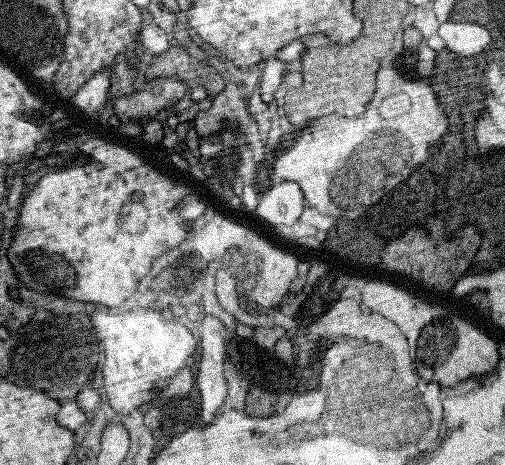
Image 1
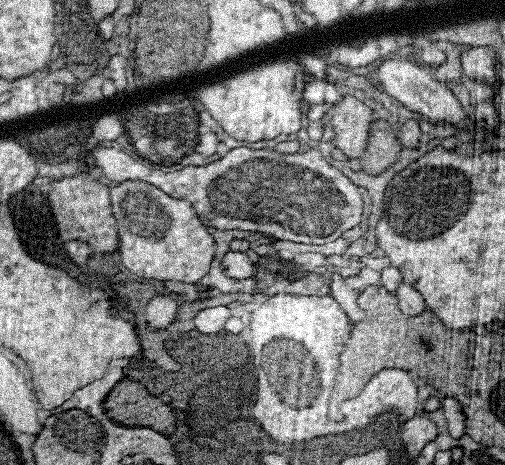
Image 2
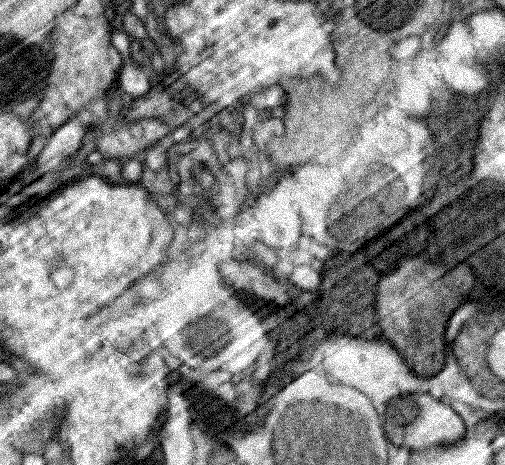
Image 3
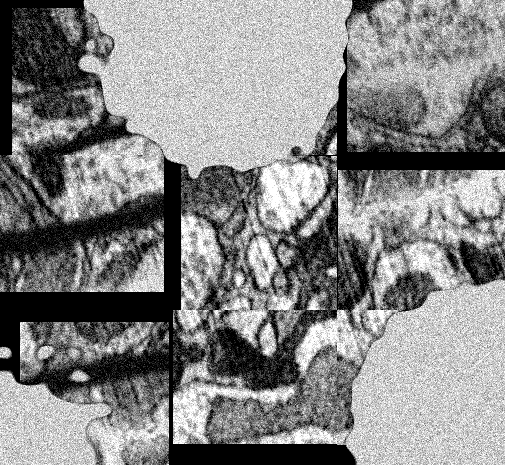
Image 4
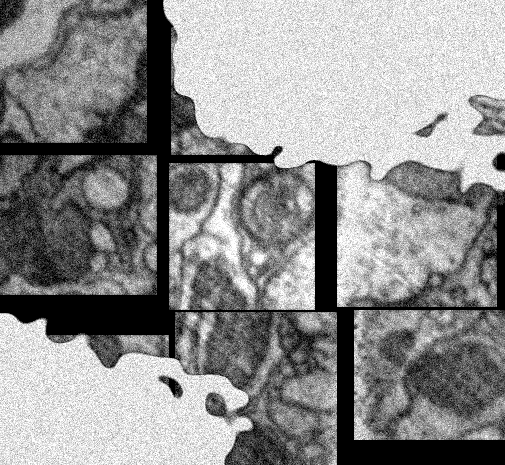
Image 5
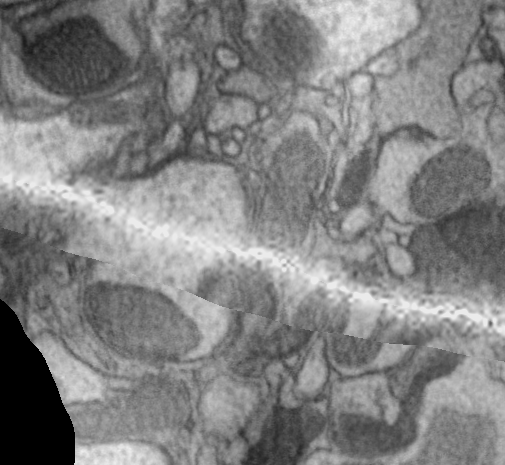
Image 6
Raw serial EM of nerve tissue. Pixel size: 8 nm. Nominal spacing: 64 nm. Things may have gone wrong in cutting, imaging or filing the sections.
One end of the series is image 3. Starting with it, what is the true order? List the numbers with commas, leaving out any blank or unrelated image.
3, 1, 4, 6, 2, 5

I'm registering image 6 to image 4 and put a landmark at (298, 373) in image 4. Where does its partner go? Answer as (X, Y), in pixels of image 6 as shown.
(418, 431)

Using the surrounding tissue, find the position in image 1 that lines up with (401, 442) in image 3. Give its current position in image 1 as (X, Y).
(431, 375)

